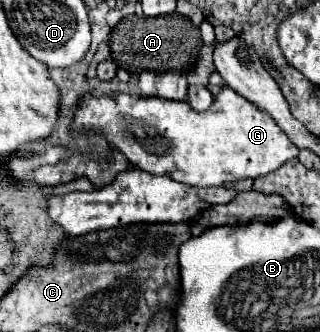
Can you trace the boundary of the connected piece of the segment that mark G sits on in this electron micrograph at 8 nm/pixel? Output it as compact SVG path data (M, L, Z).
M227 85L203 113L195 113L187 101L165 101L159 97L135 99L123 93L115 97L85 97L75 111L73 129L101 129L107 135L107 141L115 145L129 159L129 163L141 167L151 175L167 175L175 181L197 187L215 187L247 177L255 179L279 169L285 161L297 157L299 153L299 149L285 137L283 129L273 121L273 117L263 113L245 97L239 97L239 93Z

